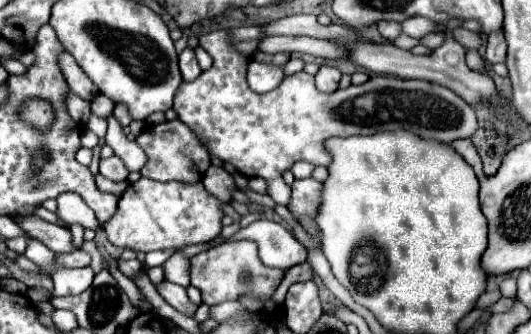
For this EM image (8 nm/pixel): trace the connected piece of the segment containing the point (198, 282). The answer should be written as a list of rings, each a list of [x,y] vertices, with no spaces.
[[[253,240],[223,242],[221,246],[213,246],[191,258],[191,284],[203,292],[203,302],[209,306],[221,304],[225,300],[237,300],[239,294],[253,294],[267,302],[281,280],[283,270],[263,266]]]

